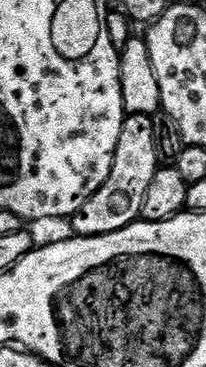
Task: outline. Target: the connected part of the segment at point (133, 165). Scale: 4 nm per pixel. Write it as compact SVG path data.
M146 114L125 115L122 134L118 134L118 146L114 150L114 162L110 166L110 176L102 182L100 189L86 201L80 210L70 218L72 232L77 236L101 236L114 234L114 230L122 230L126 226L141 219L142 202L146 202L146 189L150 186L154 174L162 167L158 158L158 150L154 150L154 122Z

